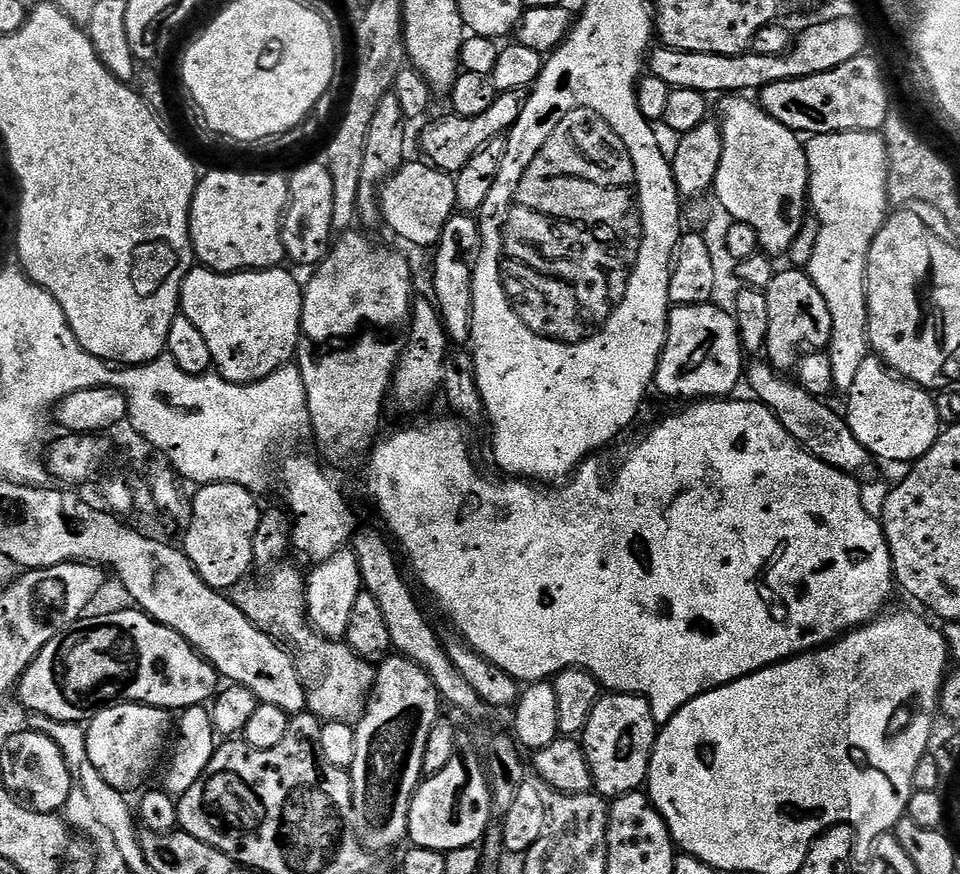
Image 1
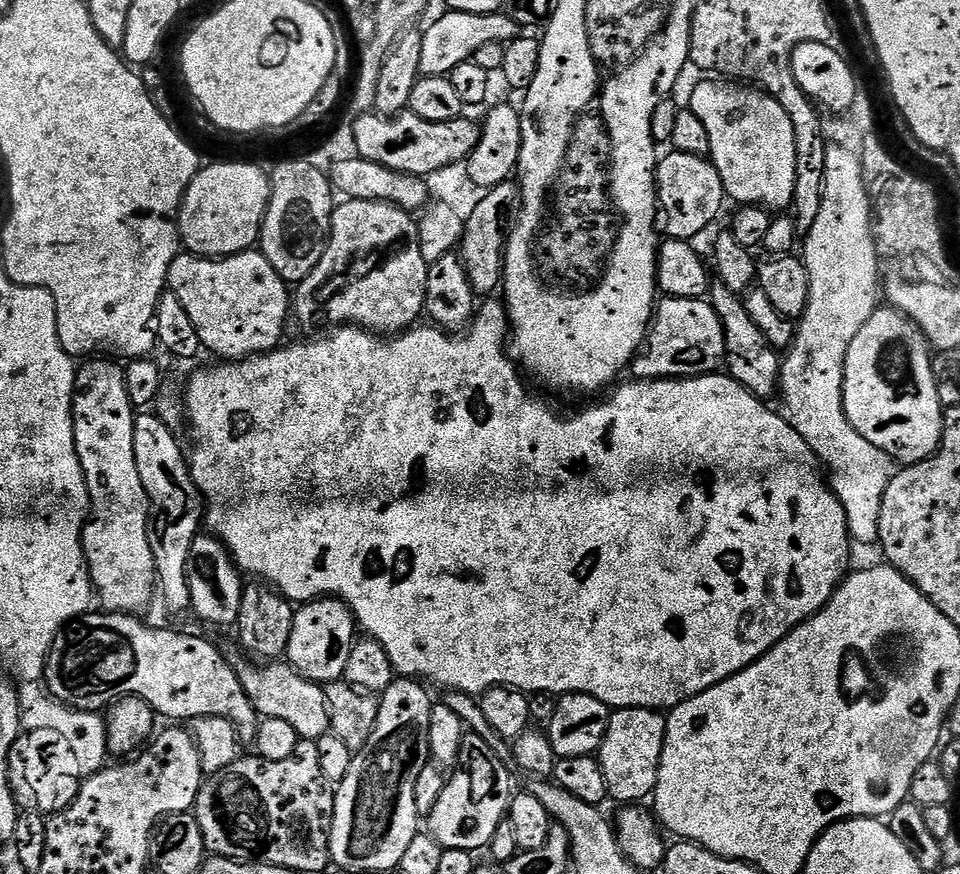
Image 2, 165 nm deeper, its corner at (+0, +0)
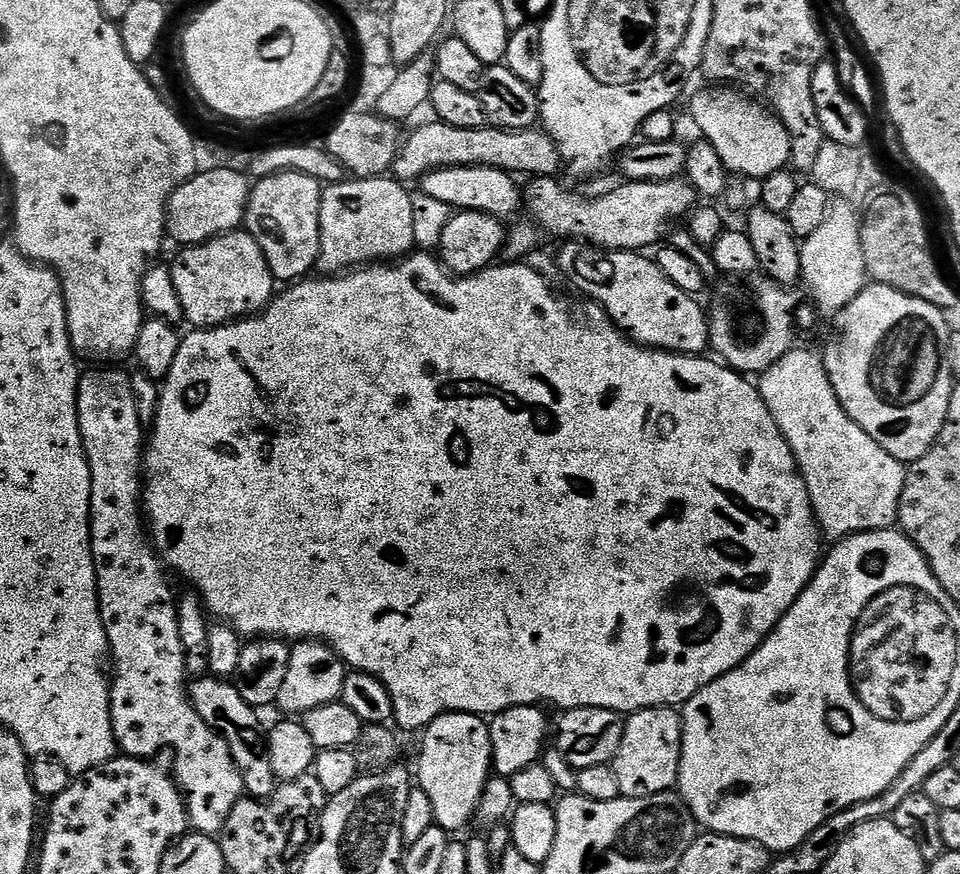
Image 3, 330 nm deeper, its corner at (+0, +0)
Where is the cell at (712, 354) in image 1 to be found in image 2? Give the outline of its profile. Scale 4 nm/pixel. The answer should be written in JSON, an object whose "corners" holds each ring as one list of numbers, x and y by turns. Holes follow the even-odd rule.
{"corners":[[661,299,656,305,648,338,630,372,636,380,666,380,689,376,711,376,719,373,726,364,726,338,718,314,707,299]]}

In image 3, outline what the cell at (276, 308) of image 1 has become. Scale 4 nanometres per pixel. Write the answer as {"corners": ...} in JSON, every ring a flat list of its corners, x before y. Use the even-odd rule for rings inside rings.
{"corners":[[237,230,228,232,224,236,215,236,214,239,207,240,205,244,184,246,179,251,176,261,171,261,170,267,174,287,178,290,178,298,182,298,184,320,192,323,193,329,219,328,222,324,230,324,257,315,265,311,272,303,274,293,278,288,278,281,266,262,266,254,262,254,262,246,258,246,256,239,247,230]]}

